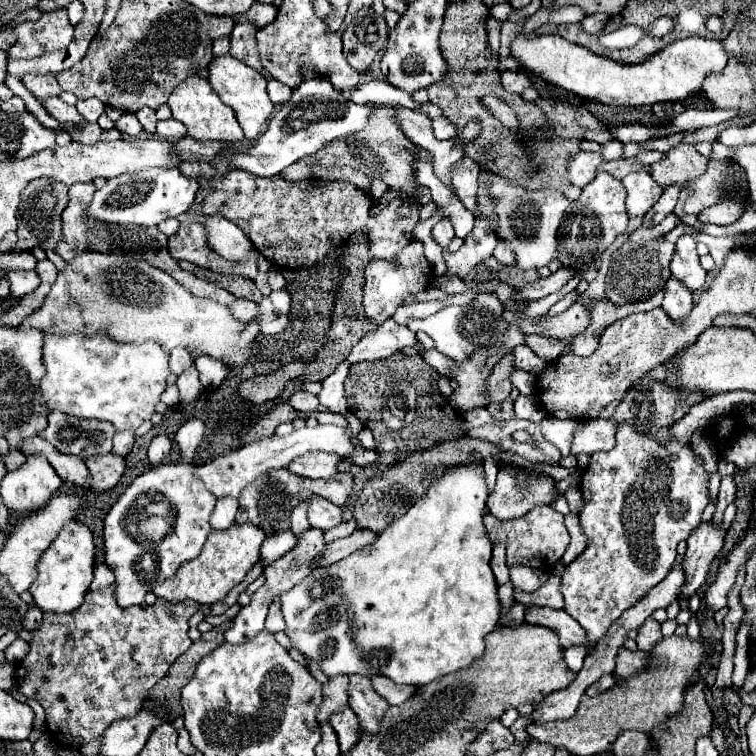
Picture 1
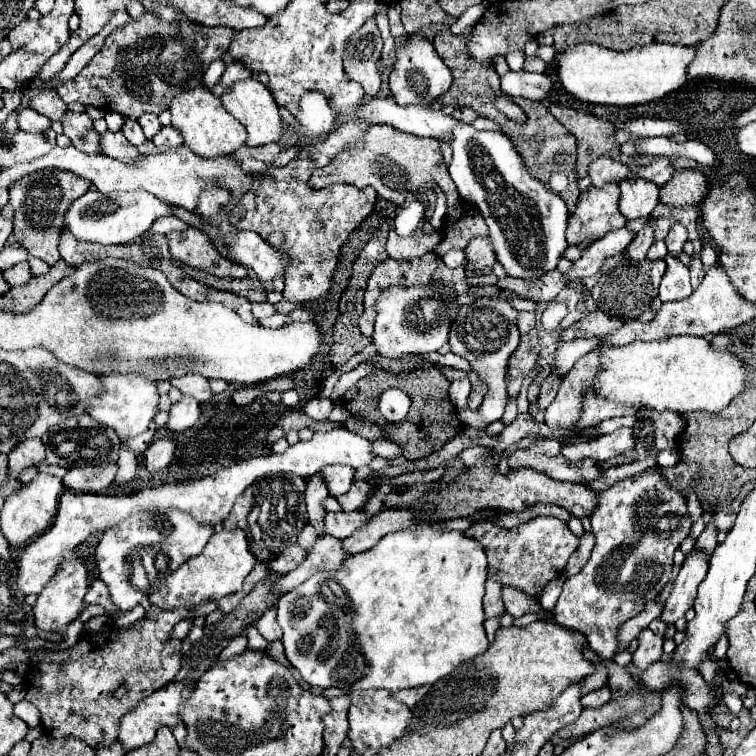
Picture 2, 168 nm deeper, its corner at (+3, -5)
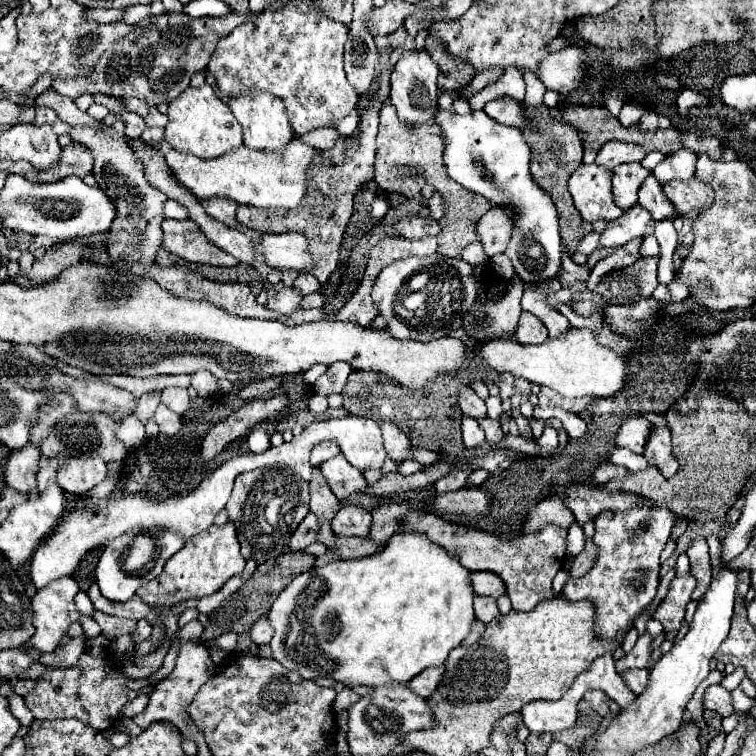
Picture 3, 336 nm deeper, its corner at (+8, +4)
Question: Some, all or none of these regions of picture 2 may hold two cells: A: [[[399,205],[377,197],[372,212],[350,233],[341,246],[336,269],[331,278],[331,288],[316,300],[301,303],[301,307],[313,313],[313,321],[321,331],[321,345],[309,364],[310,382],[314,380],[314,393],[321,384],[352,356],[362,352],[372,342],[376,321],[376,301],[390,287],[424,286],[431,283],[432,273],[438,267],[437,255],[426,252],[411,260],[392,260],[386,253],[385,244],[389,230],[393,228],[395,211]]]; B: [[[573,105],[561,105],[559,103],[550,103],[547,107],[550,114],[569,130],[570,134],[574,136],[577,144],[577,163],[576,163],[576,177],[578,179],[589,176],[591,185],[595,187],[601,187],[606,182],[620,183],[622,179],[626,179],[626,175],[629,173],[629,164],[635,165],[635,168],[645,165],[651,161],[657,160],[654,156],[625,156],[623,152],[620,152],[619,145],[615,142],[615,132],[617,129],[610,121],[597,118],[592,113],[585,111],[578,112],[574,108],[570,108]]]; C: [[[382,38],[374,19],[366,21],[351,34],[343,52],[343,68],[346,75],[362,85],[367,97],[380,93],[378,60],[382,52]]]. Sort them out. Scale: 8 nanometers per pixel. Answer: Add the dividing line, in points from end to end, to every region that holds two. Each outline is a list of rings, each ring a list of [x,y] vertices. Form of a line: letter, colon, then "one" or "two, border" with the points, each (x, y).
A: two, border (388, 258), (371, 270), (362, 298), (362, 313), (357, 319), (358, 329), (370, 337)
B: two, border (627, 165), (608, 155), (601, 155), (596, 157), (587, 166), (587, 175)
C: one

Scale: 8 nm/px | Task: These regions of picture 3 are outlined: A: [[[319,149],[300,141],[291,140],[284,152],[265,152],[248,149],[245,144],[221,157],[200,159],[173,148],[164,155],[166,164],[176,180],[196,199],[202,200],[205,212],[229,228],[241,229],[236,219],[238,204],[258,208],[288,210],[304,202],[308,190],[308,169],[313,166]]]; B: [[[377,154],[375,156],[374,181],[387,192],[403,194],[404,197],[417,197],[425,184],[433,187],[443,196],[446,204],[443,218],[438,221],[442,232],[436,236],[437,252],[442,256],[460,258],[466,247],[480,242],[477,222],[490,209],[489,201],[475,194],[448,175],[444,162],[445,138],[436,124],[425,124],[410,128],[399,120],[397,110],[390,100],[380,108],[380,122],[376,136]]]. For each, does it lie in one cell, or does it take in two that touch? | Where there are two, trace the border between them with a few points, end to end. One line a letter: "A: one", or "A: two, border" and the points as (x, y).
A: two, border (202, 200), (211, 196), (224, 196), (237, 204)
B: one

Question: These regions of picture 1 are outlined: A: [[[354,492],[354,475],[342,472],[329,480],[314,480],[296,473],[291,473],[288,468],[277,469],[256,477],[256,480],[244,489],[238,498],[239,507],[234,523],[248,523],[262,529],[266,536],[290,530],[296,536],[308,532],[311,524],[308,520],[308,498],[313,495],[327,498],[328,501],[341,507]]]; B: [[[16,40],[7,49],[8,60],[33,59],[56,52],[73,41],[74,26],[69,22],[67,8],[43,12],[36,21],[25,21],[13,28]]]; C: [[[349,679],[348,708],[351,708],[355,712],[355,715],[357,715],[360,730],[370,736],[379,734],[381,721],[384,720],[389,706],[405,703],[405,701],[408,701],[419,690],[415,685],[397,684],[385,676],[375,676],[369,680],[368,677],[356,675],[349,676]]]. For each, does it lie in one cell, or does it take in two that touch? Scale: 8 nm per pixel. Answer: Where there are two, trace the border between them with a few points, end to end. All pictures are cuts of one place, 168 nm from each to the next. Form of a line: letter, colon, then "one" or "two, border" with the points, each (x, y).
A: two, border (306, 501), (302, 501), (290, 513), (290, 530)
B: one
C: two, border (370, 680), (372, 686), (390, 705)

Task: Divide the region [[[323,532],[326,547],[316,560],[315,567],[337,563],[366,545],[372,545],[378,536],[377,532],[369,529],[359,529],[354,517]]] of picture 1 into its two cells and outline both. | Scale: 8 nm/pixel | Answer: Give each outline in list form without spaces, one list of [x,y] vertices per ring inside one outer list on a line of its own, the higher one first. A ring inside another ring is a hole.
[[[353,517],[348,522],[344,521],[343,523],[333,527],[333,529],[323,531],[325,543],[327,544],[331,541],[334,541],[335,539],[341,539],[343,537],[352,535],[356,529],[358,529],[358,526],[356,520]]]
[[[358,528],[352,535],[329,542],[326,544],[320,558],[316,560],[315,567],[324,567],[325,564],[337,563],[337,561],[345,559],[345,557],[366,547],[366,545],[372,545],[377,536],[377,532]]]

